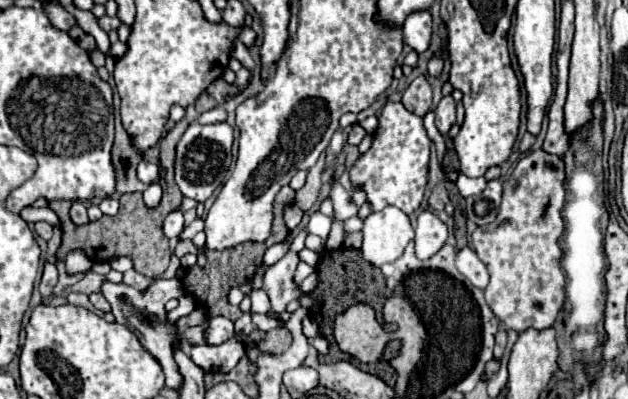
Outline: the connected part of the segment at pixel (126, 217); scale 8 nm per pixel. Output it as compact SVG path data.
M217 78L197 100L195 104L187 106L185 110L185 116L183 120L180 120L167 132L167 136L159 142L159 148L161 148L161 156L159 156L159 164L161 164L161 170L163 170L163 176L161 176L161 182L163 182L163 198L159 202L159 206L155 208L147 208L147 206L135 206L133 204L133 194L123 194L121 196L121 208L119 208L119 214L117 216L103 216L101 220L97 222L89 222L89 224L83 224L83 226L75 226L69 218L69 208L71 208L71 202L67 200L53 200L49 202L49 208L55 210L55 214L59 216L61 220L61 230L63 230L63 236L61 236L61 246L57 250L57 260L65 260L65 256L71 252L71 250L83 250L87 254L87 258L91 262L109 262L113 258L119 258L119 256L127 256L133 260L135 264L135 270L141 272L143 276L147 278L159 278L167 266L169 266L169 258L171 258L171 248L169 248L169 240L165 238L163 230L161 230L161 224L165 220L165 216L173 210L181 210L181 200L183 200L183 194L179 190L179 186L175 184L175 178L173 178L173 164L175 164L175 146L179 142L180 138L184 134L185 130L193 122L197 120L203 112L215 108L215 106L221 106L225 102L227 96L233 96L237 94L239 90L231 84L227 84L223 78Z

